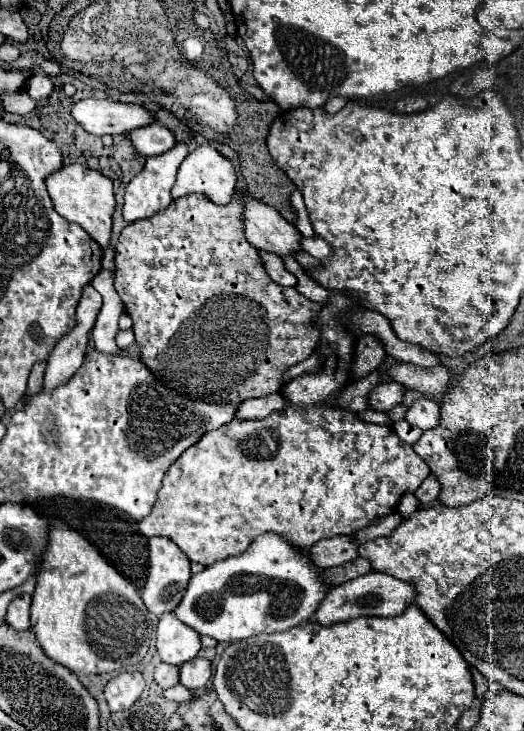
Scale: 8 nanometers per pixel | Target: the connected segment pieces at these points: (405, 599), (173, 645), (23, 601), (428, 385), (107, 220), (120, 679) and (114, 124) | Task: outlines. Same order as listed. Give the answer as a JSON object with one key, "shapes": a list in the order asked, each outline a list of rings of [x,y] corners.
{"shapes":[[[[370,571],[362,577],[356,577],[352,581],[346,581],[330,589],[324,595],[322,603],[318,605],[316,613],[310,617],[310,621],[320,625],[332,625],[332,623],[340,623],[356,617],[396,617],[412,603],[414,595],[416,593],[414,593],[414,587],[410,587],[410,583],[404,583],[396,577],[390,577],[378,571]]],[[[166,613],[158,621],[156,651],[164,663],[182,665],[194,659],[200,651],[200,635],[176,619],[174,613]]],[[[28,593],[10,601],[6,611],[6,623],[16,631],[30,629],[30,603],[32,603],[32,595]]],[[[394,363],[386,369],[386,373],[392,377],[392,381],[408,389],[416,389],[424,395],[444,393],[446,387],[452,385],[452,375],[442,365],[424,369],[424,367],[414,367],[410,363]]],[[[72,163],[50,173],[46,177],[46,189],[54,203],[54,211],[58,215],[62,215],[72,223],[78,223],[98,245],[110,245],[110,227],[116,201],[114,201],[112,181],[108,177],[88,167]]],[[[120,673],[112,677],[104,687],[106,703],[112,711],[124,711],[134,705],[134,701],[140,697],[144,689],[144,677],[142,673]]],[[[94,97],[76,101],[70,109],[70,115],[92,135],[120,135],[154,121],[152,113],[140,105]]]]}

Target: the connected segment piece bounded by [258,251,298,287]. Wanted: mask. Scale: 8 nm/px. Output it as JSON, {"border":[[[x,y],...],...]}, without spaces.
{"border":[[[258,251],[260,259],[262,259],[262,265],[266,269],[266,273],[270,275],[270,279],[276,283],[276,285],[282,285],[282,287],[296,287],[298,279],[286,271],[282,259],[278,255],[268,255],[266,251]]]}

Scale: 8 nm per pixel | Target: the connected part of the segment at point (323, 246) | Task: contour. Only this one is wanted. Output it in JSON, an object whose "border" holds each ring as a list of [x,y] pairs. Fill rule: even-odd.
{"border":[[[302,237],[302,251],[306,251],[308,255],[312,255],[316,259],[326,259],[332,255],[328,243],[318,237]]]}

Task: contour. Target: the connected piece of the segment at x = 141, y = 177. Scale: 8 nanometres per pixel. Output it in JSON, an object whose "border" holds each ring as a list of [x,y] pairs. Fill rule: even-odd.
{"border":[[[176,143],[170,151],[162,153],[162,155],[154,155],[154,157],[148,157],[144,169],[128,183],[126,187],[126,193],[124,193],[124,207],[122,207],[122,219],[126,223],[134,223],[138,219],[144,219],[144,217],[152,217],[154,213],[162,211],[166,205],[172,203],[172,197],[170,197],[170,189],[174,185],[174,179],[176,179],[176,171],[184,159],[184,155],[188,155],[188,145],[186,143]]]}

